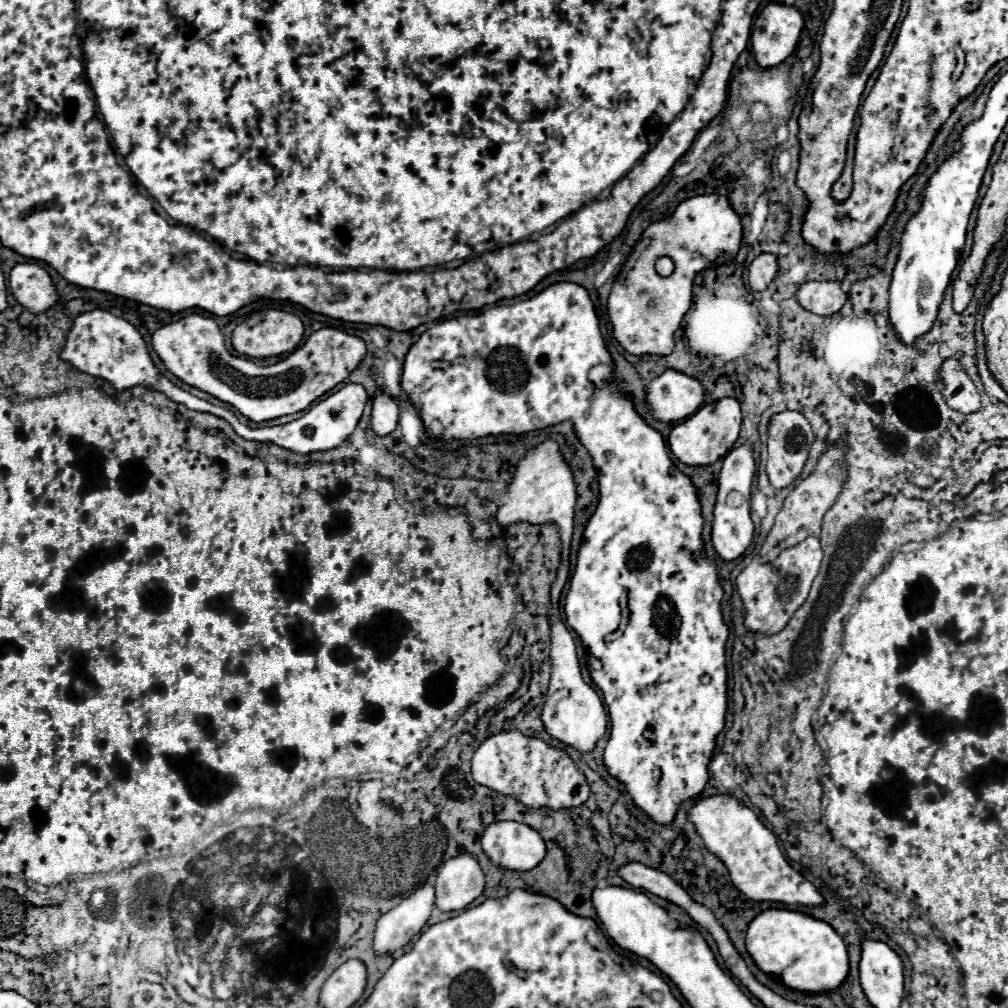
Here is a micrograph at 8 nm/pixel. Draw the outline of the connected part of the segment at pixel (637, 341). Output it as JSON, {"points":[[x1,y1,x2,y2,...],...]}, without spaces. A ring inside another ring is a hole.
{"points":[[704,194,684,200,670,218,658,220,646,228,642,240,650,240,632,268,624,268,614,280,608,296,608,314,614,326,614,338,630,354,666,356,674,350,674,332,692,304,694,276,716,264,736,258,742,244,742,218,730,206,726,196],[670,256,676,264,672,276,662,278,654,270,654,260]]}

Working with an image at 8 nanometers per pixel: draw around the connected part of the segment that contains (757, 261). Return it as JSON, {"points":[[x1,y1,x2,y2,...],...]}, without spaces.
{"points":[[760,254,750,264,750,288,752,290,766,290,774,276,778,274,778,260,774,254]]}

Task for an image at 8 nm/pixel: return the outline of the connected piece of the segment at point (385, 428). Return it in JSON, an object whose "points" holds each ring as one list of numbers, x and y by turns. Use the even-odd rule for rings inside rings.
{"points":[[378,394,372,408,372,430,378,436,386,436,396,428,396,424,398,424,396,402,386,394]]}

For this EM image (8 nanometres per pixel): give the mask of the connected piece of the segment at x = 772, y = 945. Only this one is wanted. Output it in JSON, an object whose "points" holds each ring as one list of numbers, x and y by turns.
{"points":[[782,908,760,912,748,926,746,950,762,972,780,976,792,990,830,992,844,982,844,976,848,976,848,952,844,940,830,924,816,920,806,912]]}

